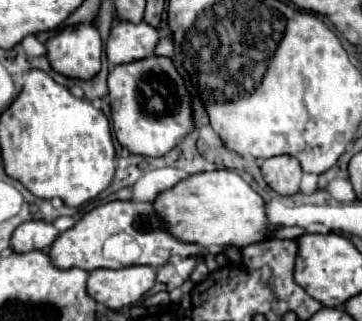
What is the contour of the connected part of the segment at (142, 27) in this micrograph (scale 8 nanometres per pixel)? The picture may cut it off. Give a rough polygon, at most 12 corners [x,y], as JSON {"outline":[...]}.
{"outline":[[119,22],[105,54],[111,64],[129,64],[155,52],[159,30]]}

